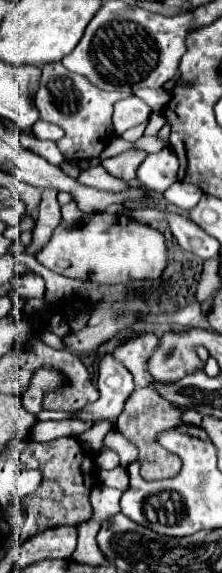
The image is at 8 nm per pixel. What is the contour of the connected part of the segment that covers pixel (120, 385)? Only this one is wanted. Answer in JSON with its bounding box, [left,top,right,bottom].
[76,357,134,421]

